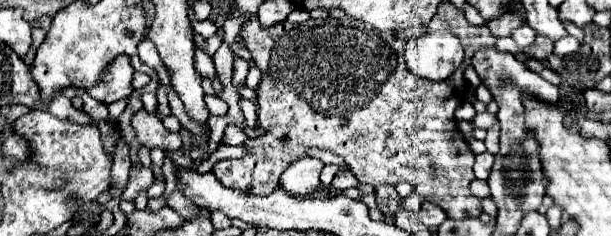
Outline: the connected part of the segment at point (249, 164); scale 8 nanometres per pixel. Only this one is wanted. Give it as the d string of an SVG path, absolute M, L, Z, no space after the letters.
M254 16L242 26L240 36L246 40L254 64L262 70L256 102L258 122L262 118L264 134L244 144L248 156L214 164L214 174L226 188L236 188L254 196L272 194L286 166L308 156L308 148L320 148L342 156L360 184L396 186L398 182L410 182L418 194L444 208L452 220L478 218L482 214L480 198L474 198L468 188L474 180L474 154L454 118L460 106L460 94L444 94L438 90L440 86L436 82L410 74L404 60L404 30L380 32L348 16L342 20L310 18L302 24L284 20L272 28L260 28Z

